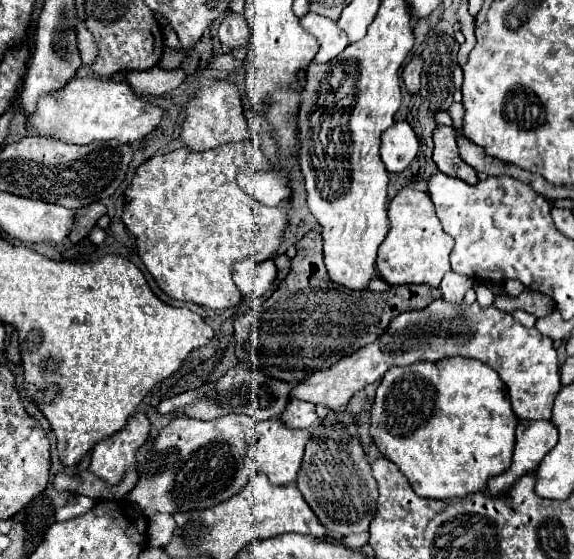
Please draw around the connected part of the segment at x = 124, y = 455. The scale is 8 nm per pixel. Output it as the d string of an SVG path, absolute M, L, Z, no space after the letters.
M145 412L133 416L127 426L111 438L101 440L93 448L91 472L103 478L107 484L121 482L125 470L137 464L137 452L145 444L149 434L149 420Z

